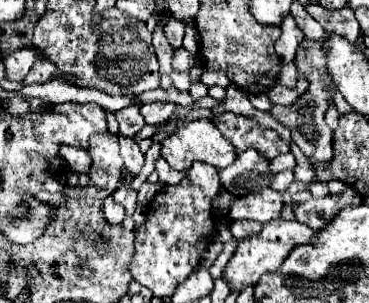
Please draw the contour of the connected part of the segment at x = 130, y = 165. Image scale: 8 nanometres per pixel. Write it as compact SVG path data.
M120 137L120 153L124 157L124 167L132 175L138 175L144 165L144 155L142 155L138 143L132 137Z

